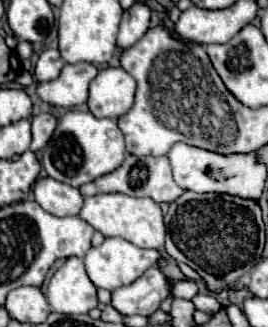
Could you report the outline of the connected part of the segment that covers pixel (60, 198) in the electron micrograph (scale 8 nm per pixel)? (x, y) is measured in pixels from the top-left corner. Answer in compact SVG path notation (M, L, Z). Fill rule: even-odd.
M47 178L35 182L33 194L35 200L55 216L77 216L83 206L83 196L77 188Z

